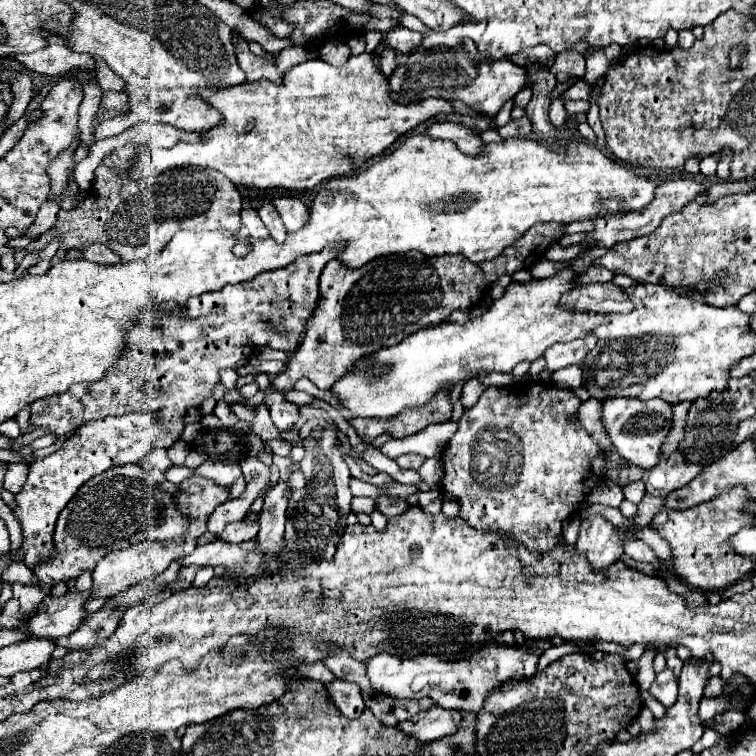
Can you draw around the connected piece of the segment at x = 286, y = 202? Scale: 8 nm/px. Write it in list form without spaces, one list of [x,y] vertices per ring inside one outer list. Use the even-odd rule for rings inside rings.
[[[274,198],[272,204],[288,230],[298,230],[308,220],[308,206],[298,198]]]

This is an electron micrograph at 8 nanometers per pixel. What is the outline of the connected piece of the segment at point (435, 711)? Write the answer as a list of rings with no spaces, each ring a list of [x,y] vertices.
[[[434,706],[426,712],[420,712],[412,718],[416,720],[404,720],[398,724],[398,728],[404,734],[414,736],[418,742],[434,742],[438,738],[444,738],[456,730],[456,722],[460,722],[460,710],[444,710],[440,706]]]

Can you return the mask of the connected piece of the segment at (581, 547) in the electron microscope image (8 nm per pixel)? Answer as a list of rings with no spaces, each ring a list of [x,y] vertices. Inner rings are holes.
[[[592,516],[580,524],[580,536],[574,550],[590,562],[594,572],[612,566],[624,554],[622,544],[614,534],[614,526],[600,516]]]

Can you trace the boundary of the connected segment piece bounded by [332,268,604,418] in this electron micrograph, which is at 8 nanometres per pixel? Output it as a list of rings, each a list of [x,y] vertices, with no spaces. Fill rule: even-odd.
[[[570,268],[560,270],[552,278],[532,280],[528,284],[512,282],[506,294],[492,300],[490,308],[464,326],[444,322],[428,330],[410,334],[396,346],[378,350],[366,362],[366,368],[350,370],[332,392],[342,408],[348,408],[354,416],[362,418],[394,418],[404,408],[420,408],[428,404],[440,390],[464,382],[468,376],[480,376],[490,372],[512,372],[520,362],[534,362],[556,342],[568,342],[586,336],[600,322],[604,314],[572,314],[558,304],[560,296],[572,288],[574,272]],[[376,364],[382,366],[382,374],[376,376]]]

